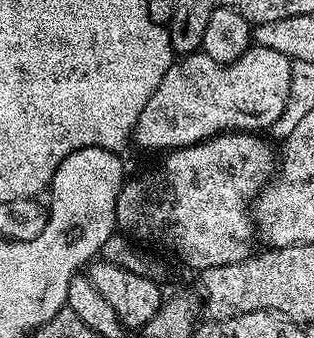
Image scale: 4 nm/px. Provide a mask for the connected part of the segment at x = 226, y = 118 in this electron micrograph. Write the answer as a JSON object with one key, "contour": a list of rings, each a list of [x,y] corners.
{"contour":[[[252,46],[240,58],[231,64],[216,62],[206,52],[192,52],[188,56],[175,59],[174,65],[164,74],[160,86],[148,98],[148,106],[140,110],[140,118],[134,127],[133,143],[142,148],[162,148],[173,150],[186,148],[190,144],[198,144],[208,140],[219,132],[231,130],[269,130],[284,114],[284,106],[288,106],[288,90],[292,86],[292,61],[280,50],[268,50]]]}

